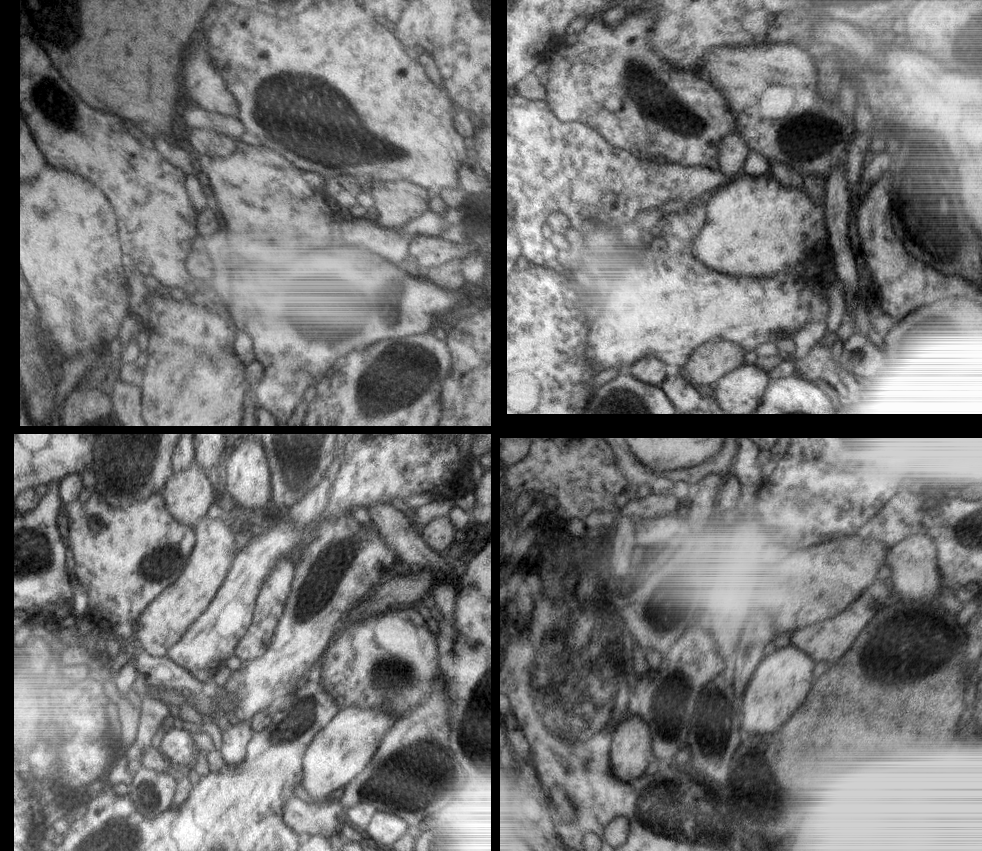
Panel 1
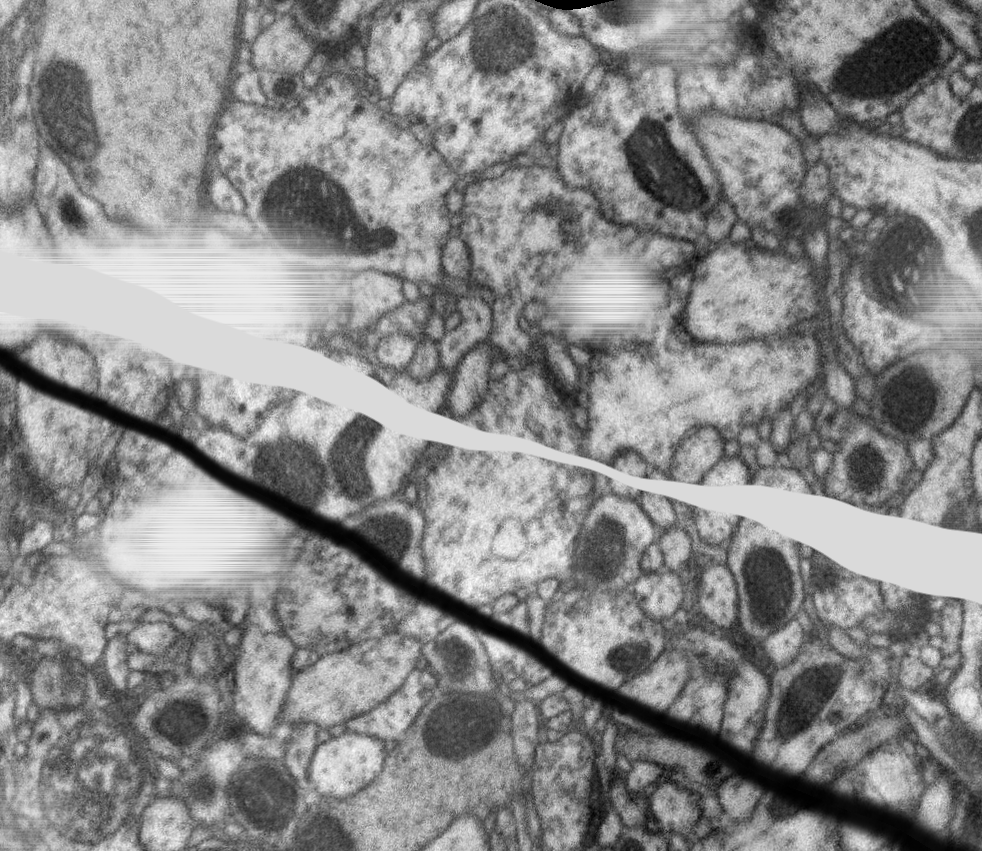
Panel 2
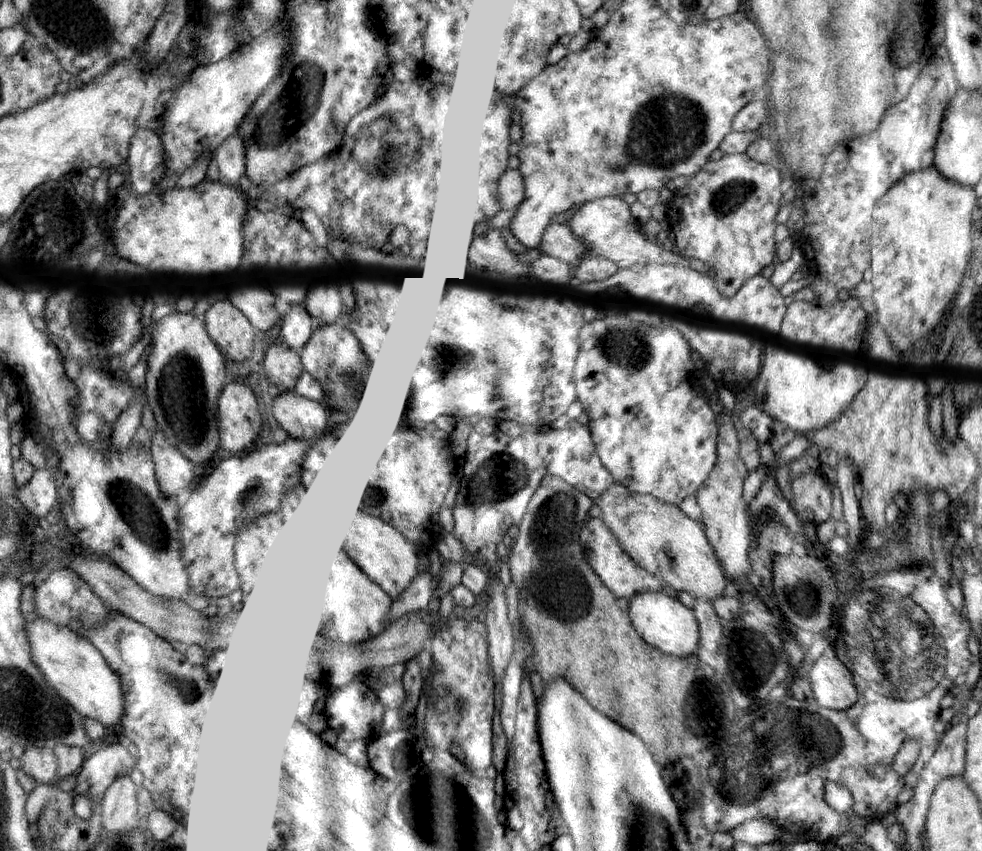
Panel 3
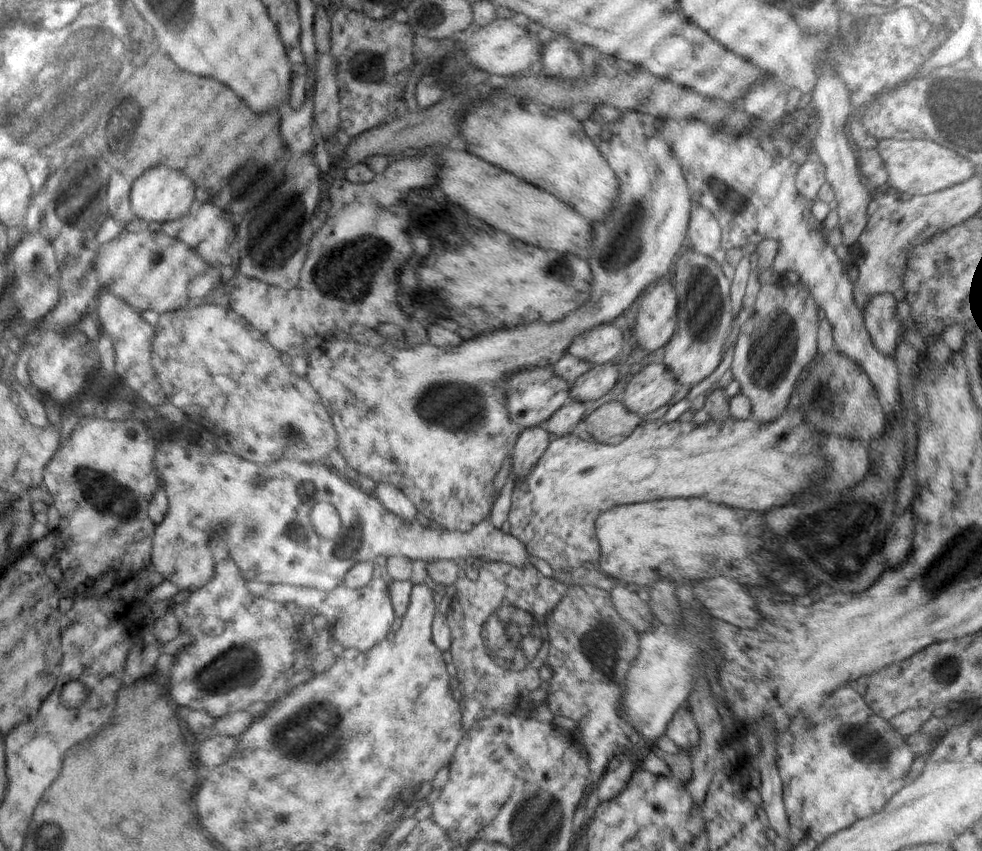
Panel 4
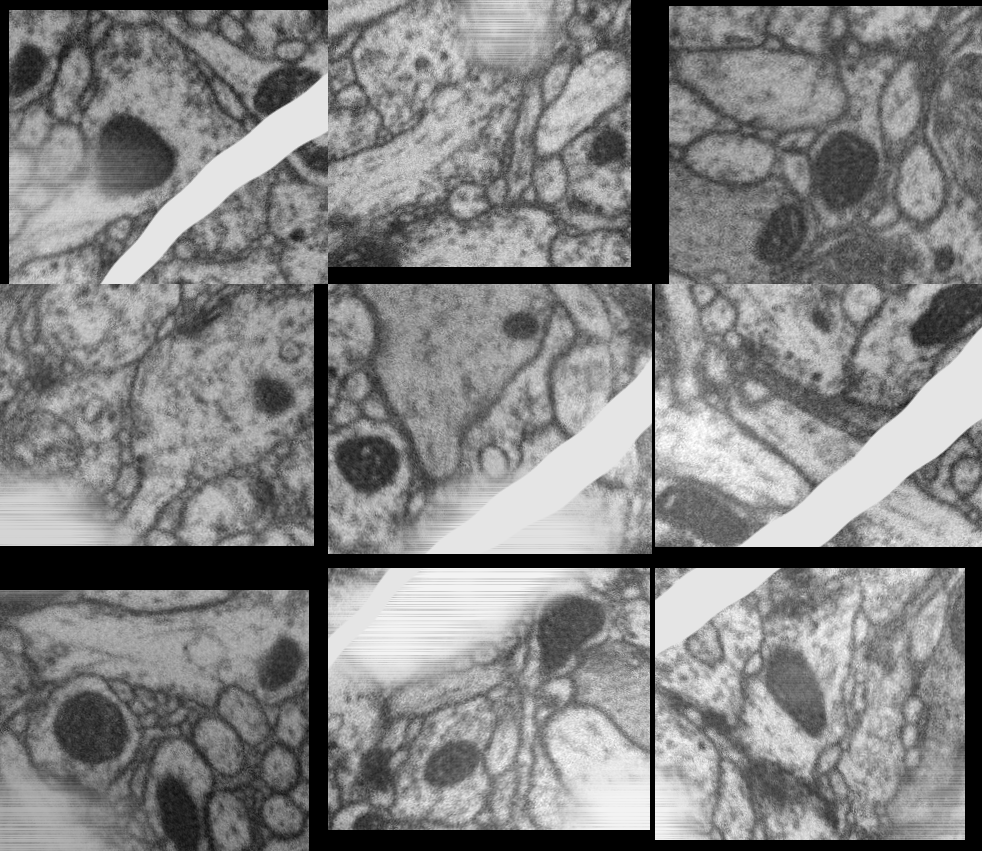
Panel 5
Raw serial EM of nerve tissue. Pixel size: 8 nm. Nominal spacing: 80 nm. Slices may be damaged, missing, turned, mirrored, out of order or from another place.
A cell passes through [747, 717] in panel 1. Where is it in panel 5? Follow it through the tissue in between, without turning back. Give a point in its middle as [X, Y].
[721, 156]

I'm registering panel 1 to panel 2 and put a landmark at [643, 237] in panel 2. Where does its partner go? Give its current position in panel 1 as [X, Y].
[649, 166]

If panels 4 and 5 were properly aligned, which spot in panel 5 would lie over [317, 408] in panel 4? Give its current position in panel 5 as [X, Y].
[273, 211]

